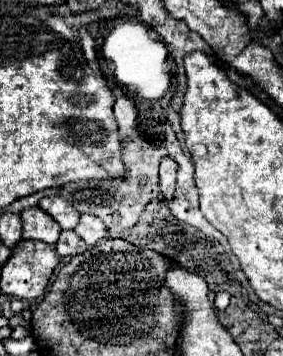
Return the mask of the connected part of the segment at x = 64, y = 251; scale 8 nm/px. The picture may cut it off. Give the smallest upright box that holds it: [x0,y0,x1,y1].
[56,229,82,257]

